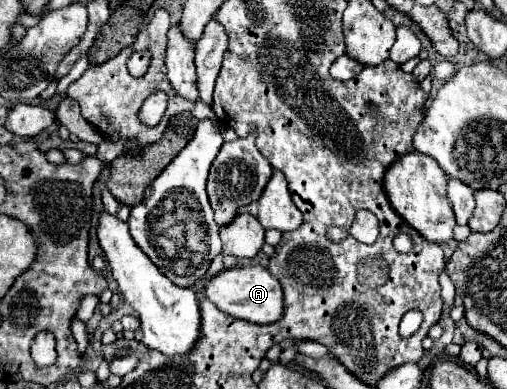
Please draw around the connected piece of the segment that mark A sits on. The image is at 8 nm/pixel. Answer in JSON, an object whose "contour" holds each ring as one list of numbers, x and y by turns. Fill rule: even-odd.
{"contour":[[235,266,213,276,205,286,205,296,225,314,255,324,273,324,283,314,283,290,279,280,263,266]]}

